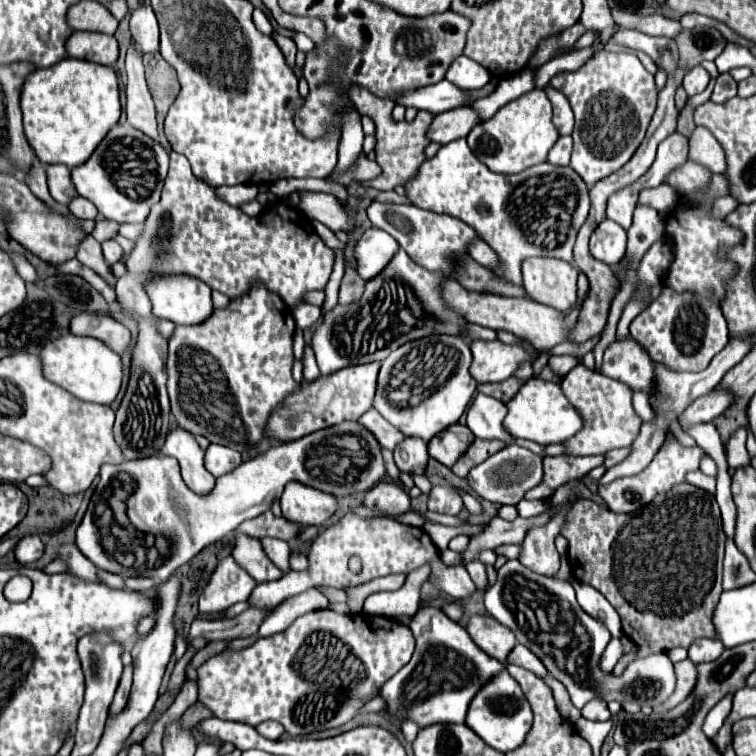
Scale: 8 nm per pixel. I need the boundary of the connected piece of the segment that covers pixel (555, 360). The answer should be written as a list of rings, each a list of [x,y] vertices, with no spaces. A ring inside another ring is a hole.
[[[571,355],[551,356],[548,365],[556,375],[563,378],[564,375],[578,365],[578,361]]]

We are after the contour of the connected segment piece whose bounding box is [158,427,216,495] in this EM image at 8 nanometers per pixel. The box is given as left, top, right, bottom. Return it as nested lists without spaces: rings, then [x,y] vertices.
[[[176,427],[166,437],[166,443],[158,453],[178,459],[182,469],[182,479],[194,493],[208,495],[216,485],[214,475],[208,473],[204,467],[204,451],[198,447],[192,433]]]

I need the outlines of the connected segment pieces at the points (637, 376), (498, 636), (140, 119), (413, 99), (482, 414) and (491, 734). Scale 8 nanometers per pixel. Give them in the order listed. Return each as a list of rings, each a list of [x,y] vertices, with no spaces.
[[[626,337],[624,341],[614,341],[604,351],[600,373],[626,383],[634,391],[650,393],[650,385],[654,383],[654,361],[632,337]]]
[[[472,617],[466,629],[474,643],[480,645],[486,655],[498,659],[500,663],[506,663],[508,653],[516,645],[516,637],[508,627],[492,617]]]
[[[132,45],[128,47],[126,55],[126,73],[128,73],[128,85],[126,85],[126,115],[128,123],[154,141],[158,141],[158,129],[156,129],[156,111],[152,103],[152,95],[144,81],[144,65],[142,65],[142,53],[138,53]]]
[[[442,79],[440,83],[434,83],[432,87],[408,91],[408,95],[400,99],[400,105],[404,107],[416,107],[418,111],[430,111],[434,115],[462,105],[470,105],[470,103],[472,101],[464,95],[464,91],[446,79]]]
[[[476,395],[468,407],[466,421],[472,433],[480,439],[500,439],[504,443],[512,443],[514,439],[502,427],[502,419],[506,417],[506,405],[490,399],[488,395]]]
[[[500,671],[492,683],[486,683],[472,699],[468,707],[468,715],[464,721],[484,743],[494,747],[496,751],[512,751],[524,743],[526,733],[532,727],[532,711],[530,705],[520,691],[520,685],[510,677],[508,671]]]

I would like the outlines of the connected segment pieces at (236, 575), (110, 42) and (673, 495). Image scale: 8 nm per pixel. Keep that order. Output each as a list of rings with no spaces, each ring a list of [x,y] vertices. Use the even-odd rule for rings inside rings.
[[[226,557],[218,563],[200,595],[200,613],[224,611],[238,601],[246,601],[254,587],[256,581],[232,557]]]
[[[74,31],[66,43],[68,57],[100,65],[112,65],[118,59],[118,43],[112,35]]]
[[[682,483],[664,495],[656,495],[646,509],[636,513],[614,513],[592,499],[576,499],[566,513],[566,525],[560,533],[568,541],[568,561],[576,581],[598,589],[622,619],[622,631],[638,647],[636,653],[624,655],[614,673],[622,675],[632,659],[642,659],[652,653],[688,647],[698,637],[716,637],[712,611],[722,595],[722,559],[726,535],[722,531],[720,509],[716,497],[704,489]]]

